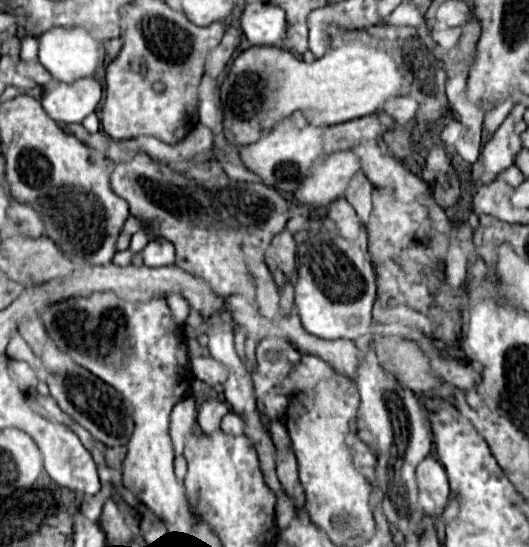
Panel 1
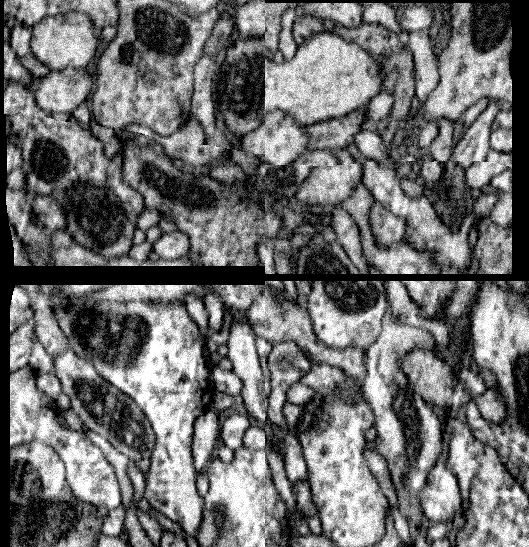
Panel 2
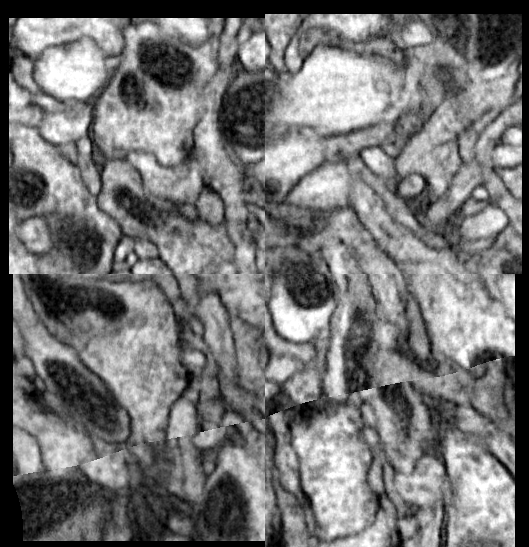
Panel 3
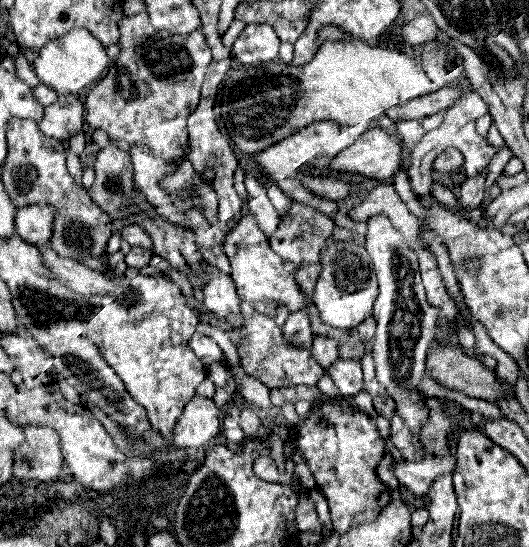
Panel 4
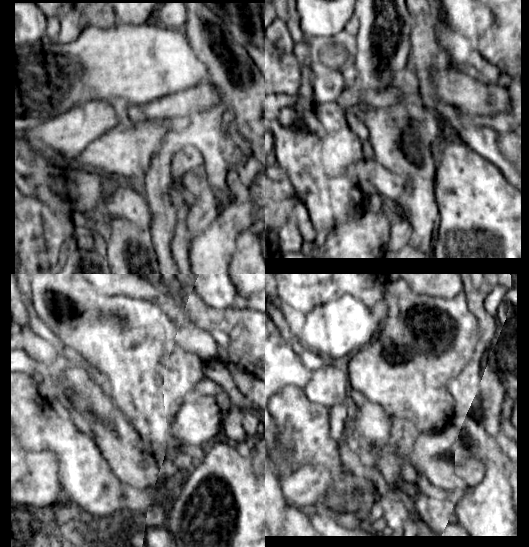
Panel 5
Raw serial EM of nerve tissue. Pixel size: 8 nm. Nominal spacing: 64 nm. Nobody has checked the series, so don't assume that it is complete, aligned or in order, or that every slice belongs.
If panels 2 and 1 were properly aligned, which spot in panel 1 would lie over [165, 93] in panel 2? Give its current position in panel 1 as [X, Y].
[174, 103]

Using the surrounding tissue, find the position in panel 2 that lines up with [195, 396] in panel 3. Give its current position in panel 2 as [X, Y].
[220, 413]

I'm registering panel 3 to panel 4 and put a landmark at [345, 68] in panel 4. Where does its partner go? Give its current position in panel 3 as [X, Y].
[335, 73]

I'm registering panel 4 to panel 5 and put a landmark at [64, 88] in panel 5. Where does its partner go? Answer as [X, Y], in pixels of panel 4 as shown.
[298, 110]

